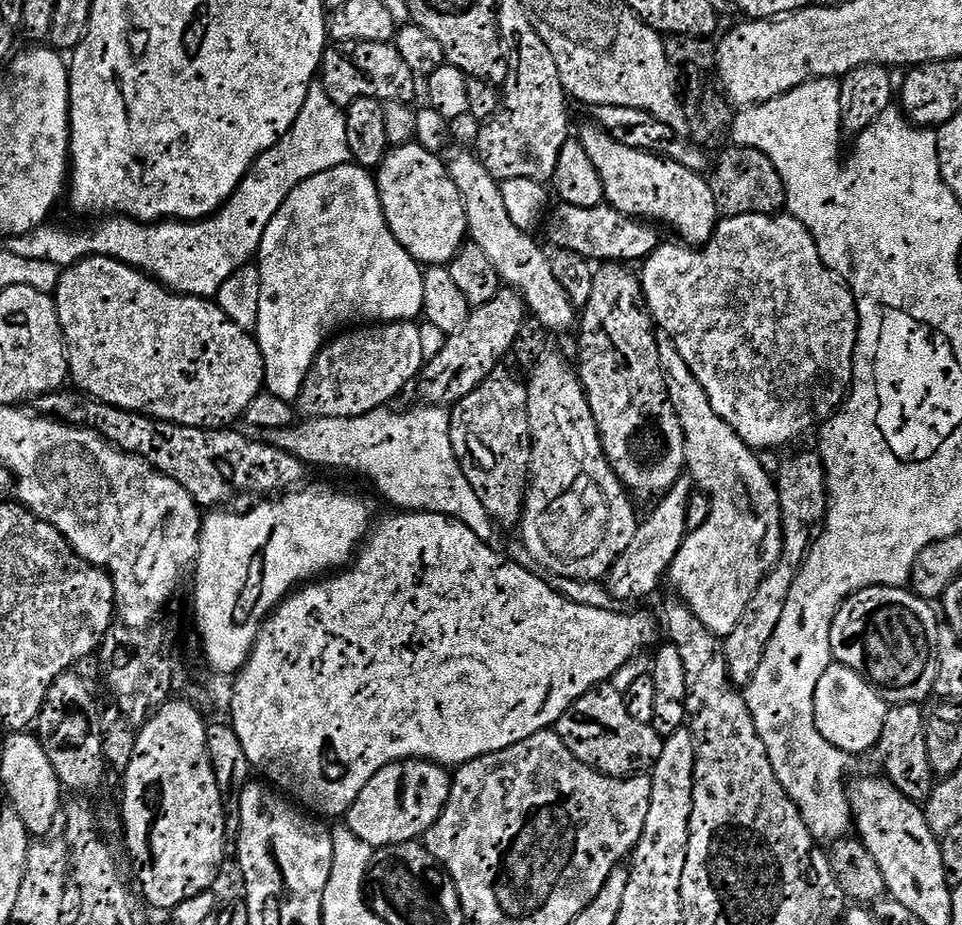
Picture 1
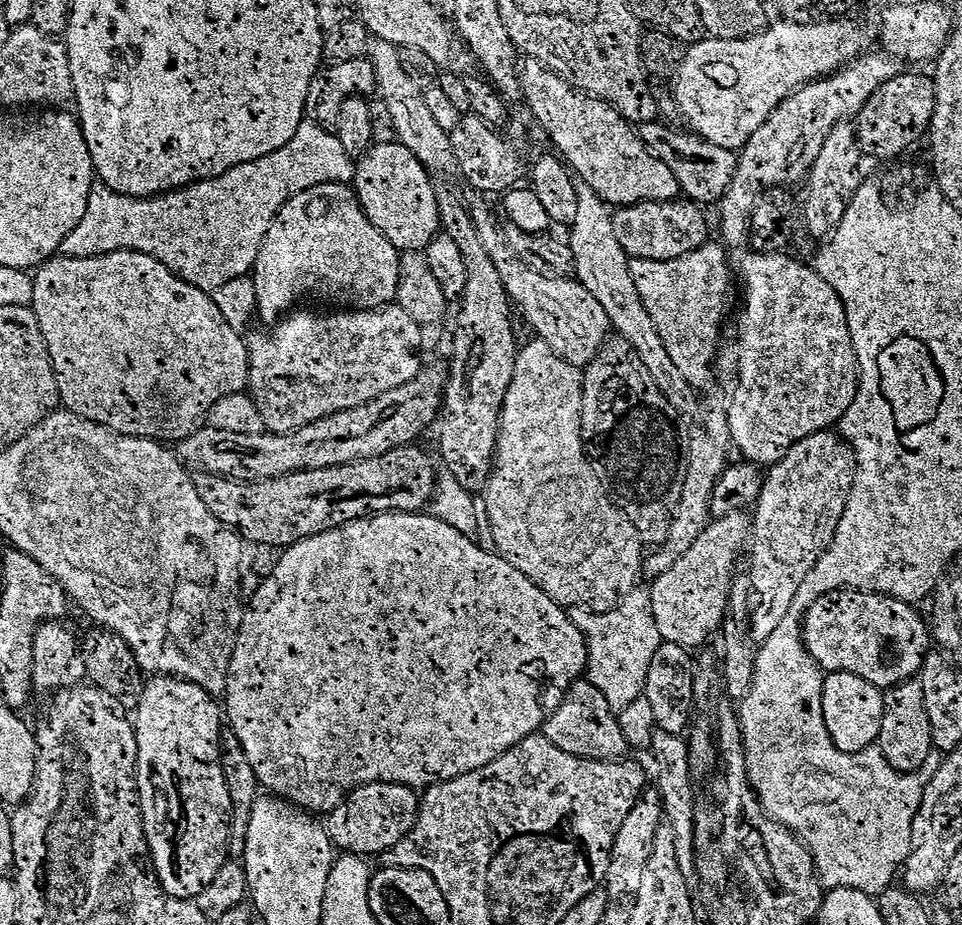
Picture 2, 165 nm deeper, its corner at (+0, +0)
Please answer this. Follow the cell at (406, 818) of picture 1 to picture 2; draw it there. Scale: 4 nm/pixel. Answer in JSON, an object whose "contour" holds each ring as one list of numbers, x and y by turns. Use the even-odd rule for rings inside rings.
{"contour":[[363,784,348,793,333,812,327,813,326,827,333,845,341,853,365,858,392,851,416,825,418,796,405,784]]}

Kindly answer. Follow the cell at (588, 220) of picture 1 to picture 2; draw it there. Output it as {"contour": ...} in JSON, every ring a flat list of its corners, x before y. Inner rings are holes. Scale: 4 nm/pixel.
{"contour":[[677,198,671,201,637,201,613,213,614,234,631,259,672,261,701,248,709,241,705,212,693,201]]}

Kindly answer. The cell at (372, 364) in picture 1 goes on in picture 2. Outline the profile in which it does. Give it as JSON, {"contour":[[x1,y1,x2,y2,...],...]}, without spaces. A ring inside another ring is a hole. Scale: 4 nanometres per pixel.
{"contour":[[393,302,384,308,366,308,363,310,332,310,323,316,322,313,300,312,301,310,289,311,286,316,275,321,265,332,249,331,246,336,248,346,248,387,252,400,258,406,258,414,262,414,262,422,265,429,275,432,277,436,287,432,297,432,302,426,310,422,318,422,330,414,338,414,342,410,354,410,354,406,362,406,366,402,374,402,374,398,382,398,390,390,398,390,398,386,406,386,418,375,422,367,420,361,420,347,424,344,425,329,406,310,402,310,400,305]]}

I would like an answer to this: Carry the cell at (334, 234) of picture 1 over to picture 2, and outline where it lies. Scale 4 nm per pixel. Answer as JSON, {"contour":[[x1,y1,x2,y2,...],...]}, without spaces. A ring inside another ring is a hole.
{"contour":[[319,184,310,190,300,192,282,206,274,218,262,250,258,250,258,262,251,278,257,286,257,308,259,319,275,322,295,309,299,300,307,296,321,296,324,300,333,300,333,305,344,310,363,310,366,308,384,308,393,303,398,294,400,281,400,249,395,248,366,218,355,187,346,184]]}

